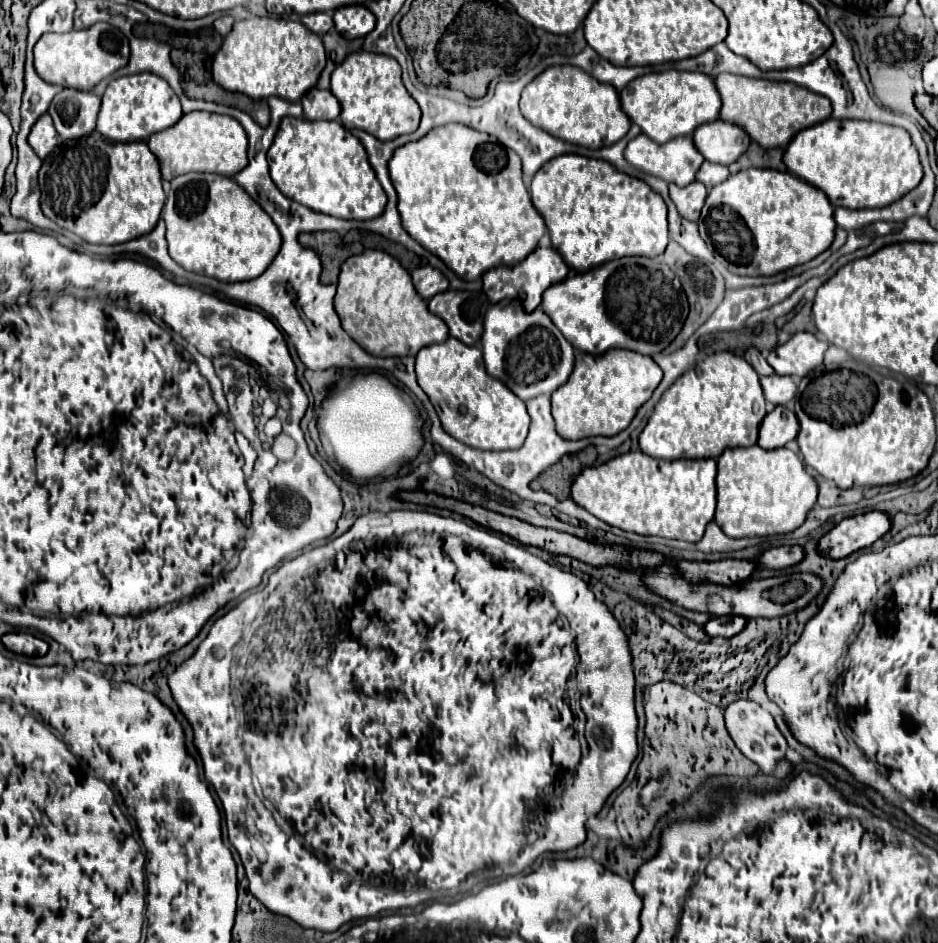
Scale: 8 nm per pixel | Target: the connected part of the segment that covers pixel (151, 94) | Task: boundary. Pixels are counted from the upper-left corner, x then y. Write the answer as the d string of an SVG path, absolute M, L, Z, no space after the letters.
M154 73L120 77L108 83L98 113L96 131L110 141L146 141L150 135L172 127L182 117L180 99L172 87Z

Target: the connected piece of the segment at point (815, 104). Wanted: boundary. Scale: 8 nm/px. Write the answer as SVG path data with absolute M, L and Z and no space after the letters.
M720 73L718 77L714 77L714 83L722 99L720 119L742 127L748 133L748 137L756 141L762 149L786 147L788 141L800 129L826 121L832 111L832 105L824 95L812 93L808 89L800 89L798 85L792 83L736 77L730 73Z

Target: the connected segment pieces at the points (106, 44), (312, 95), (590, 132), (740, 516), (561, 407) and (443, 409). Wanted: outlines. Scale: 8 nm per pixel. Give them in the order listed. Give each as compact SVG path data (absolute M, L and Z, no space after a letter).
M96 23L88 29L70 31L62 35L48 33L40 37L40 41L34 45L34 65L38 75L48 83L72 87L78 91L92 91L92 87L98 85L102 79L128 65L128 57L128 39L122 35L120 29L108 23Z
M310 89L302 97L304 117L306 119L338 119L340 115L340 103L330 91L322 89Z
M556 65L548 67L526 85L520 99L520 111L534 127L556 135L562 141L588 149L602 149L620 141L630 129L630 121L618 101L618 93L612 85L608 87L606 83L596 81L578 67Z
M762 447L726 449L718 457L718 507L714 521L728 537L766 537L798 529L818 497L816 481L790 449L764 451Z
M612 351L604 357L592 357L590 353L578 353L572 375L566 385L560 385L550 395L552 417L556 431L568 441L586 437L614 437L624 431L634 419L640 405L644 405L658 383L662 381L662 369L652 357L644 357L632 351Z
M454 337L428 345L416 355L416 375L442 421L442 429L454 439L482 451L520 449L524 445L530 423L526 405L502 381L486 373L478 347L468 347Z

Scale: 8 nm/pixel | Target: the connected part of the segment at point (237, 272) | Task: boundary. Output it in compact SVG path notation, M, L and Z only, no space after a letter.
M186 173L170 183L162 211L170 257L186 271L224 283L260 277L280 251L282 237L270 215L234 179L212 173Z

